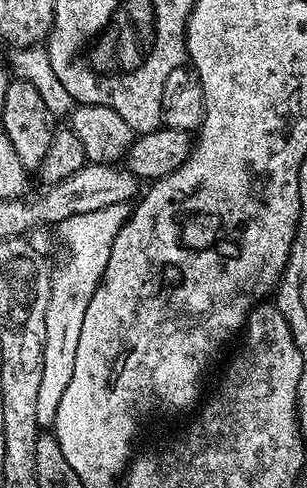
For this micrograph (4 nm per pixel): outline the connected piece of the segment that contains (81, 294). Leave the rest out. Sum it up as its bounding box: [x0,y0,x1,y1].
[37,203,132,428]

